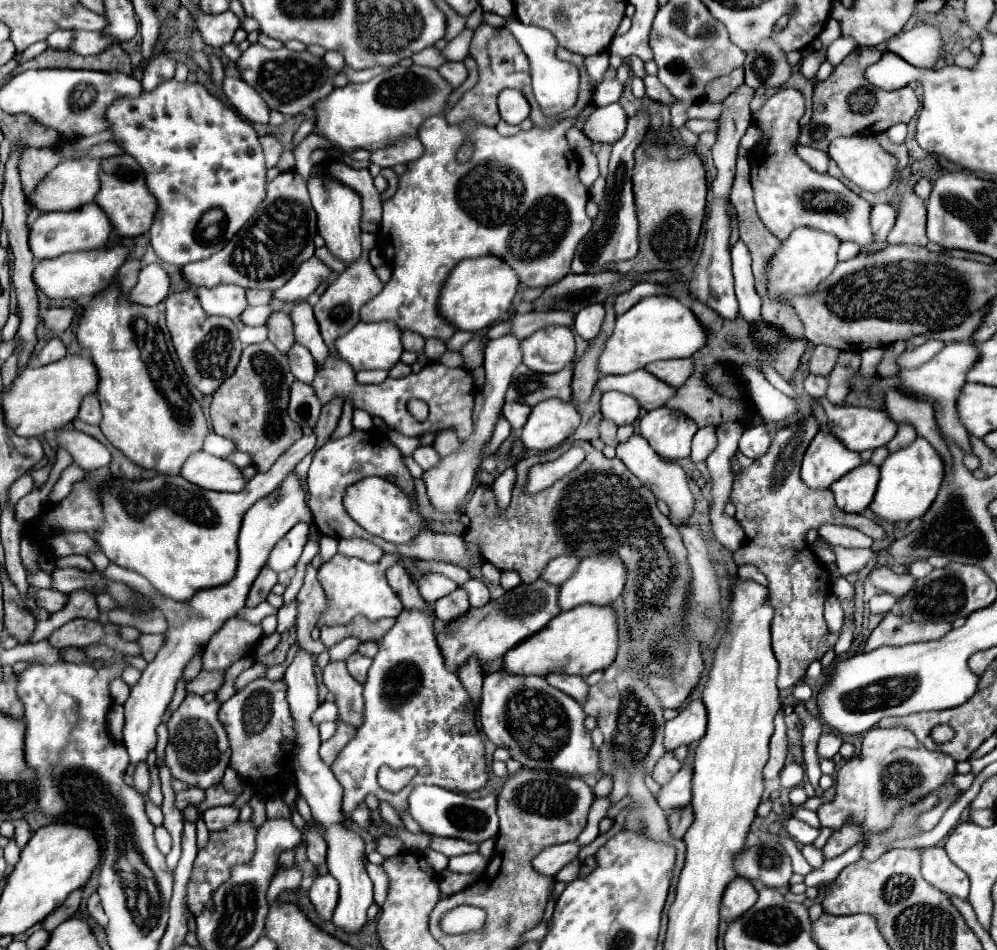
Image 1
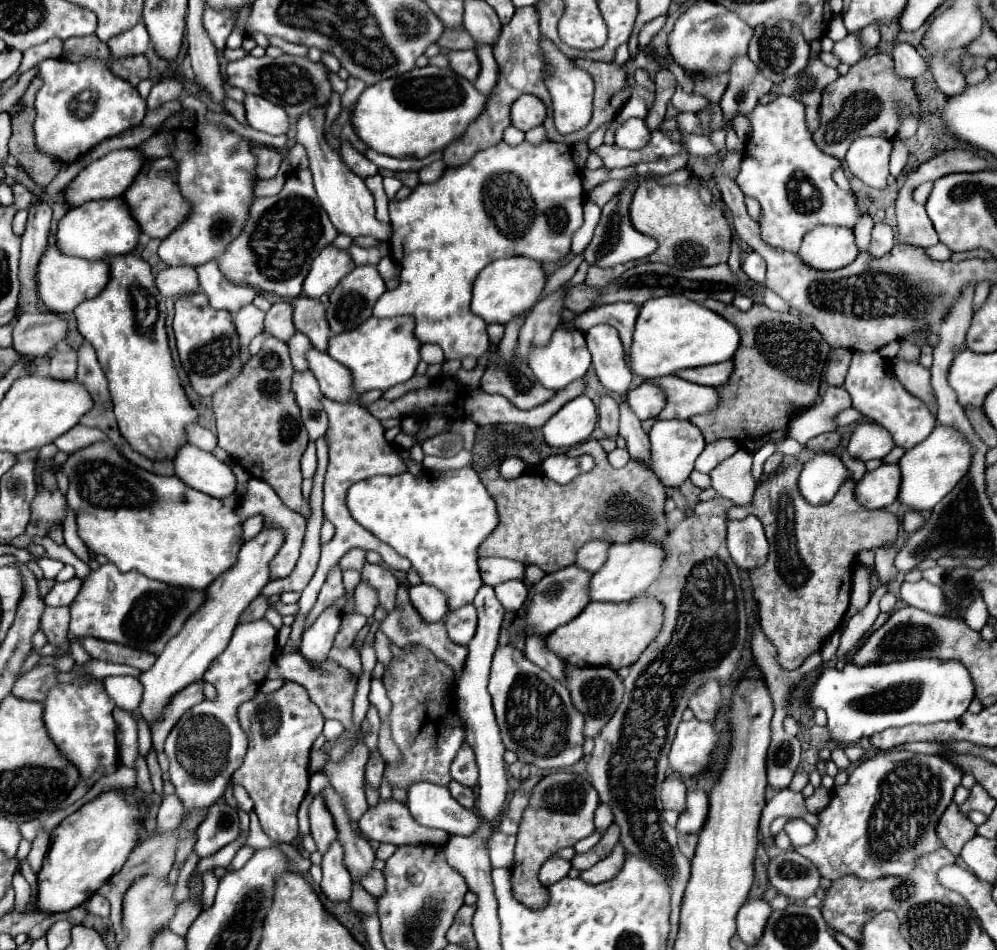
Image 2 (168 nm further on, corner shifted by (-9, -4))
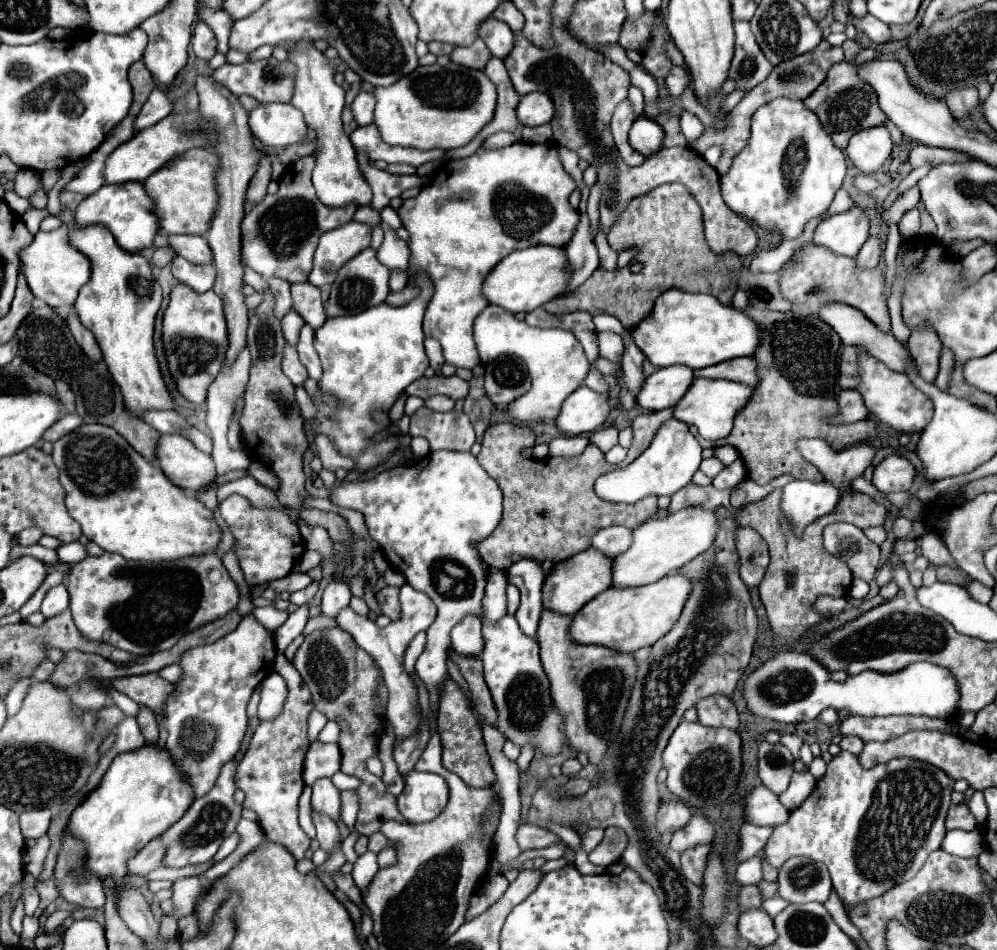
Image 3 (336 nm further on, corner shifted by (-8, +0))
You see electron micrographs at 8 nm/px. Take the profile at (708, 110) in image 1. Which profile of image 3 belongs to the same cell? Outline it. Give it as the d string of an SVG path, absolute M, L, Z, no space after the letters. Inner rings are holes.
M630 87L628 101L630 101L630 105L632 105L632 113L634 113L636 117L640 117L642 111L644 111L644 97L642 97L642 91L640 91L638 87Z

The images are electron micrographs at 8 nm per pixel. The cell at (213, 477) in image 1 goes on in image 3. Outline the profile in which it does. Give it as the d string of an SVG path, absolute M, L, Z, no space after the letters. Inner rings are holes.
M162 435L158 463L164 475L186 491L204 491L218 477L212 457L182 435Z

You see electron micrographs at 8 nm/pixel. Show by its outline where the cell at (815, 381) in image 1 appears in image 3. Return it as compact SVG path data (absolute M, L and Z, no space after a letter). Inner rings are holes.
M842 389L836 397L838 401L838 413L828 417L826 421L832 425L846 425L846 423L856 423L868 417L868 409L864 407L860 393L854 389Z

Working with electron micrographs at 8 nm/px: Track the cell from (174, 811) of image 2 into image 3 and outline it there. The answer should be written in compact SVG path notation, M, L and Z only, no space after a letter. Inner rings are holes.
M154 837L136 857L128 861L128 873L134 875L148 875L152 869L162 865L162 859L166 855L166 847L162 843L162 837Z

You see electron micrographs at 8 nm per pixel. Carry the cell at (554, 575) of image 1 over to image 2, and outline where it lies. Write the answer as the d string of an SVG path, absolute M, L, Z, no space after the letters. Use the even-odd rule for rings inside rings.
M603 539L601 541L589 541L585 543L581 549L579 549L579 555L577 555L577 561L575 565L595 573L599 571L599 567L605 563L605 555L609 551L611 543L605 543Z

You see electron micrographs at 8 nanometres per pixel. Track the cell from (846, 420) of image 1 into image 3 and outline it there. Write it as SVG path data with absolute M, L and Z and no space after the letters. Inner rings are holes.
M798 439L796 449L840 491L850 489L852 479L864 473L876 453L876 447L870 441L856 443L838 453L828 445L822 445L820 439Z

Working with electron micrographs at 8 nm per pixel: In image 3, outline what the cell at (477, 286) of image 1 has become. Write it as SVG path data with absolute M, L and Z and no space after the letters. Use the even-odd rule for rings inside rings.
M536 245L528 249L520 249L504 257L484 279L482 295L488 299L490 305L498 305L510 313L518 311L534 311L536 307L552 301L558 297L570 277L570 267L564 255L564 249L550 247L550 245Z

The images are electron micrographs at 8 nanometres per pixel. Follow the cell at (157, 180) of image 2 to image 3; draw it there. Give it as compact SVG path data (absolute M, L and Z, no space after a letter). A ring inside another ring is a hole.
M188 149L168 161L144 181L148 197L154 201L154 215L166 235L204 235L212 223L218 195L214 189L214 171L218 157L208 149Z

